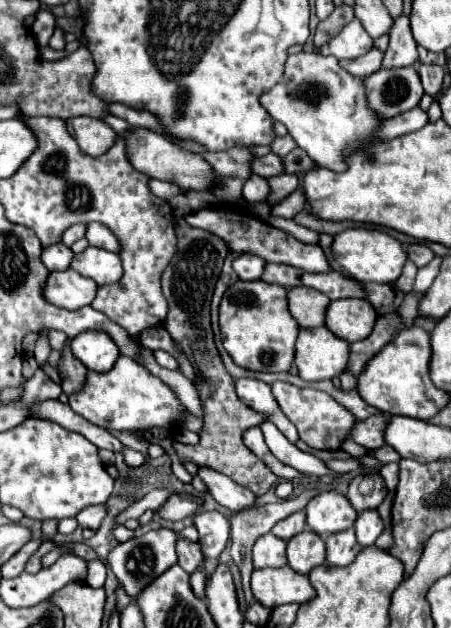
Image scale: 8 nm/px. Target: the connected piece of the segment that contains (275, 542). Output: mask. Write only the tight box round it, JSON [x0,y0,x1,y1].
[253,532,287,568]

